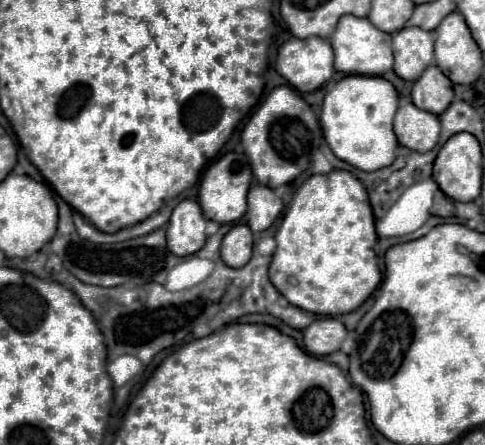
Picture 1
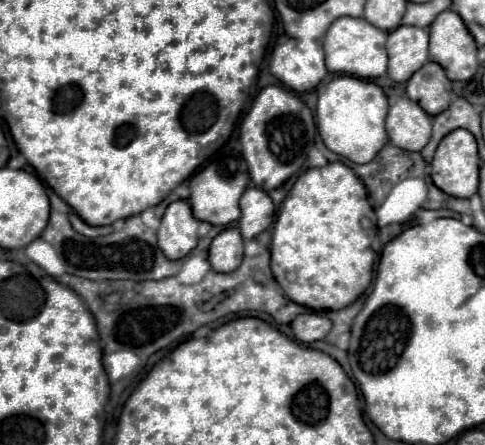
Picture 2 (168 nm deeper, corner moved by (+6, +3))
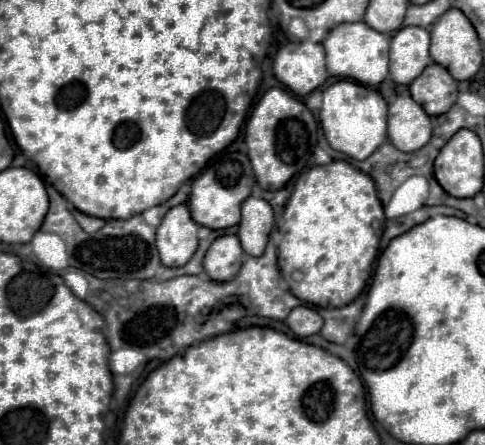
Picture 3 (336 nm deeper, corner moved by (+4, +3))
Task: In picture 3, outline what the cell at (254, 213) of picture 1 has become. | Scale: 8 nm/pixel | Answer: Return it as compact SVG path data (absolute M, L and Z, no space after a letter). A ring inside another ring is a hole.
M249 197L243 207L243 217L239 223L239 241L247 255L261 257L273 229L273 209L265 199Z

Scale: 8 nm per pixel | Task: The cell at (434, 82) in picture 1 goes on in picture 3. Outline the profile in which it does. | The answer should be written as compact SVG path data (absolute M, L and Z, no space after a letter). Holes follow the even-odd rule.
M437 63L425 67L425 71L409 85L409 91L427 115L443 115L457 101L457 81Z

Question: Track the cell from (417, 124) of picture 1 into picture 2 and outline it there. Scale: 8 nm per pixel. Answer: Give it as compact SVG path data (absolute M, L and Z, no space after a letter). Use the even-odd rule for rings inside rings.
M401 97L387 113L389 141L405 151L421 151L431 137L431 115L417 103Z

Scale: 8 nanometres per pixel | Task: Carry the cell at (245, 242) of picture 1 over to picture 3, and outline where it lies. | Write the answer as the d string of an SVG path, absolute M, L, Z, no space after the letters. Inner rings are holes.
M235 235L217 237L203 257L203 269L215 283L225 283L233 279L241 267L243 249Z

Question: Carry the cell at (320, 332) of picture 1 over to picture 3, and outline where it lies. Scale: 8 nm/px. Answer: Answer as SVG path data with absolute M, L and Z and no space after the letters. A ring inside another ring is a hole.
M299 305L287 315L285 323L297 337L309 337L313 333L319 333L319 329L323 327L323 317L315 309Z

